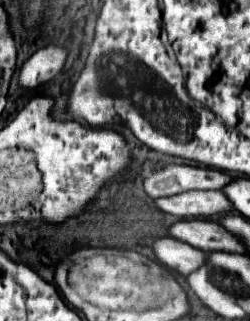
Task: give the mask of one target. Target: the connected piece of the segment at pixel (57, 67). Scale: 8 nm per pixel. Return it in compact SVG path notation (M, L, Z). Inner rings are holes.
M45 46L39 48L21 68L19 84L23 88L35 88L47 80L51 80L55 74L61 72L67 58L67 50L63 46Z

